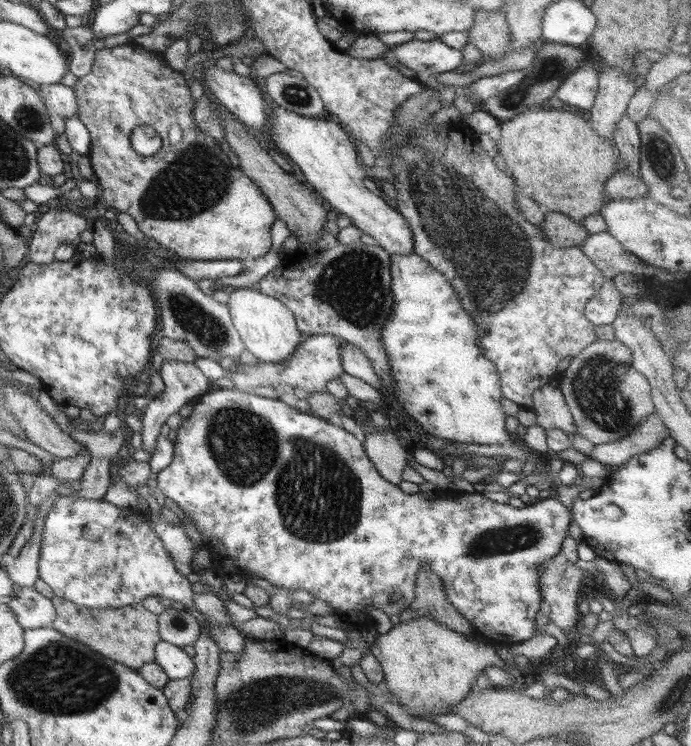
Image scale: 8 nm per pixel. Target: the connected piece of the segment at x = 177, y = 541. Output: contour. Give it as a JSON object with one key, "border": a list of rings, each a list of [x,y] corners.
{"border":[[[150,512],[149,521],[154,523],[153,530],[162,539],[165,550],[172,556],[176,571],[185,577],[193,572],[192,558],[196,553],[194,542],[190,540],[183,524],[170,524],[162,515]]]}

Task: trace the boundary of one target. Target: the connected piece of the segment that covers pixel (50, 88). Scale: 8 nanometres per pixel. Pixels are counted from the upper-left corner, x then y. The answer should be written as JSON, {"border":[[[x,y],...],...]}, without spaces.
{"border":[[[46,84],[41,86],[41,91],[42,101],[50,113],[56,113],[67,121],[77,116],[78,98],[73,88],[64,84]]]}

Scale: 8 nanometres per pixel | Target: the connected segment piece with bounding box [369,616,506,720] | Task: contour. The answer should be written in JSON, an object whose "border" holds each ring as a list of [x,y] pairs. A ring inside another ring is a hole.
{"border":[[[427,616],[416,617],[409,622],[396,624],[387,634],[378,634],[376,640],[369,645],[372,653],[383,668],[383,680],[386,687],[395,694],[400,705],[414,717],[428,720],[430,715],[444,716],[450,707],[461,703],[484,668],[489,666],[504,667],[505,661],[496,653],[492,643],[480,642],[460,635],[458,632],[445,628]]]}

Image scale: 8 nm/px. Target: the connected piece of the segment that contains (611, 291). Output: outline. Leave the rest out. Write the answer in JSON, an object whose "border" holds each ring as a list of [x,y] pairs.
{"border":[[[605,278],[602,287],[586,304],[583,314],[595,326],[612,325],[621,310],[623,299],[624,296],[616,288],[613,279]]]}

